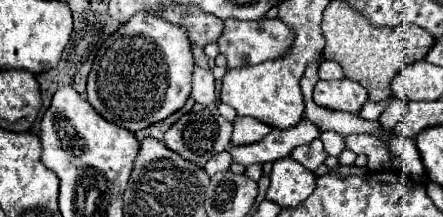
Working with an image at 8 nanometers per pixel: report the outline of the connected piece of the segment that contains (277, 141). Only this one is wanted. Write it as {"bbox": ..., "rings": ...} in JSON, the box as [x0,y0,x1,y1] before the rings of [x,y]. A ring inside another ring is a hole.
{"bbox":[230,120,320,166],"rings":[[[302,120],[300,124],[292,126],[292,128],[272,128],[272,132],[262,138],[260,142],[254,144],[232,144],[230,146],[230,156],[234,162],[248,166],[248,164],[264,164],[264,162],[274,162],[280,158],[286,158],[292,148],[300,146],[300,144],[308,144],[314,138],[318,138],[320,132],[318,128],[308,122]]]}

